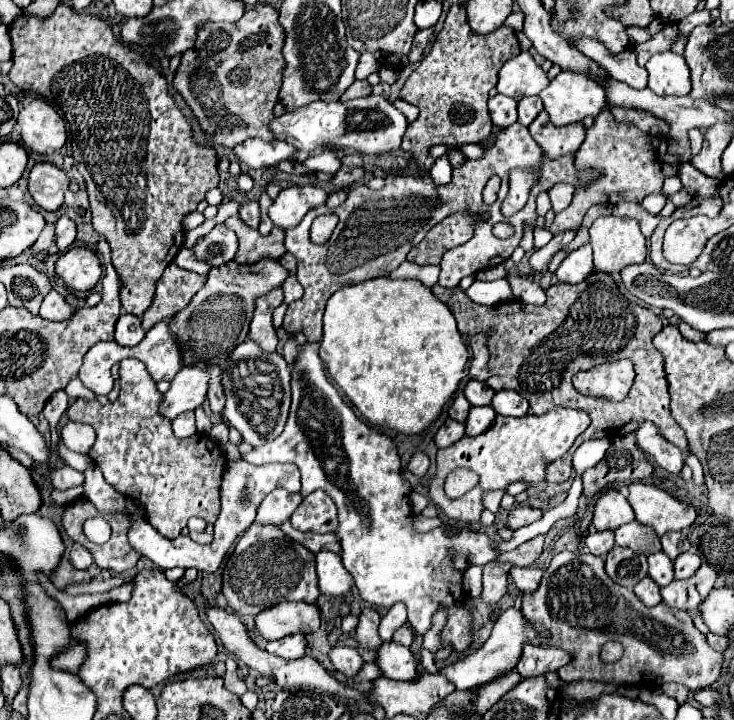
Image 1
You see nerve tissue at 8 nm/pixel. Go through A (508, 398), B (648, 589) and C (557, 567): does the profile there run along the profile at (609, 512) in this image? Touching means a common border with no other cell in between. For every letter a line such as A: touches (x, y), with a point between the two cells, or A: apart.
A: apart
B: apart
C: apart

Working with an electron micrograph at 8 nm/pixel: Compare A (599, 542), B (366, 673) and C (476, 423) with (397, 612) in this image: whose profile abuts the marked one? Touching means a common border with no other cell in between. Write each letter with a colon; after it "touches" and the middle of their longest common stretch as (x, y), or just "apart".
A: apart
B: apart
C: apart

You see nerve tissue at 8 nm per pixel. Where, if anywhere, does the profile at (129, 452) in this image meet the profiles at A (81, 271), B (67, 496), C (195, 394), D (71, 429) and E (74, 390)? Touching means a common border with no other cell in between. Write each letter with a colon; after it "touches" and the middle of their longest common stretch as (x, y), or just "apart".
A: apart
B: apart
C: touches (160, 413)
D: touches (91, 427)
E: touches (83, 397)

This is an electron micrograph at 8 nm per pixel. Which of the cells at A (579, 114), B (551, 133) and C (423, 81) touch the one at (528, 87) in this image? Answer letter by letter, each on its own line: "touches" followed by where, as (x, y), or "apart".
A: touches (544, 87)
B: apart
C: touches (503, 66)

